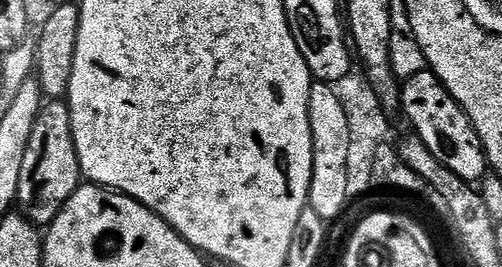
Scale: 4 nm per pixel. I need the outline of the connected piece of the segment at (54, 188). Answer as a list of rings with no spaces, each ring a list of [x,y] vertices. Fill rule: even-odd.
[[[56,98],[51,102],[45,103],[41,107],[40,112],[36,115],[36,121],[34,122],[34,130],[30,134],[30,142],[26,146],[26,154],[22,158],[22,174],[20,175],[20,181],[18,182],[18,194],[16,195],[18,201],[18,208],[21,213],[27,219],[31,220],[33,224],[37,226],[47,226],[51,224],[52,219],[64,209],[64,203],[66,203],[72,195],[82,187],[82,173],[80,171],[80,159],[76,153],[76,143],[74,142],[74,134],[72,133],[72,115],[68,109],[67,103],[63,99]]]

